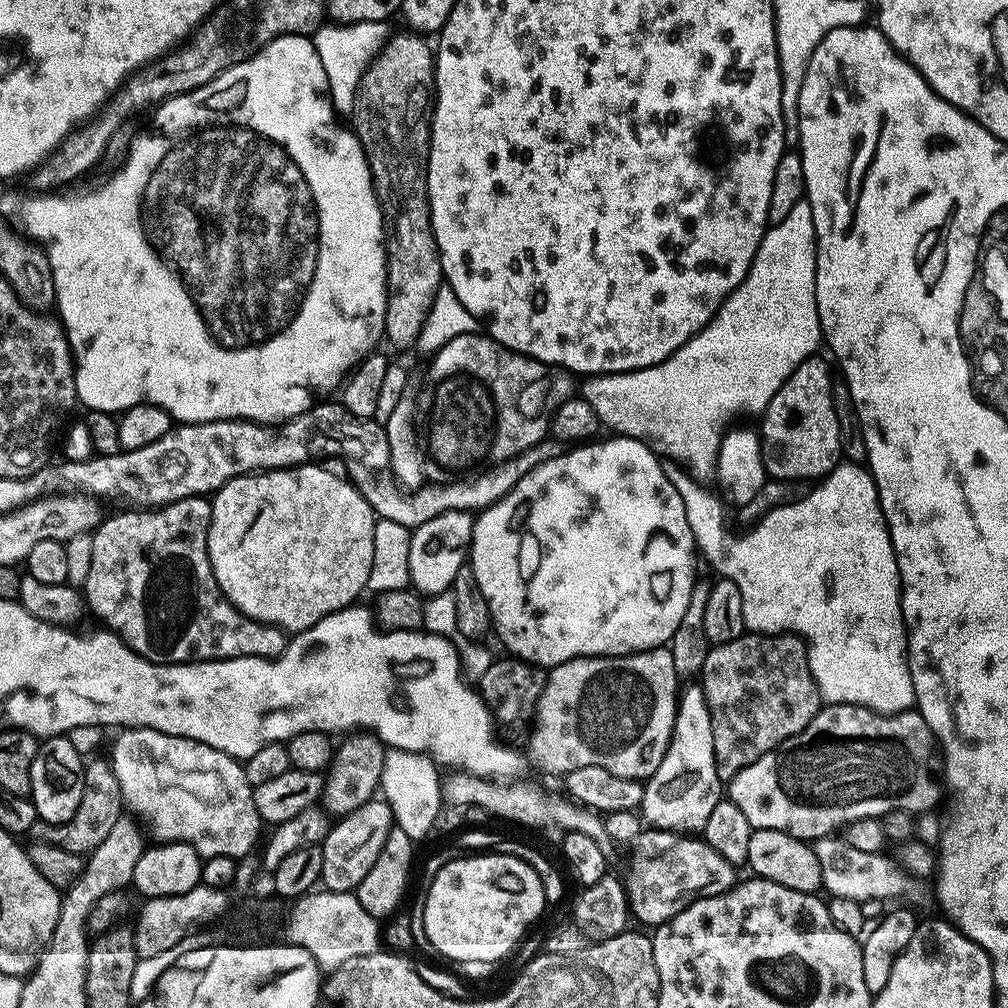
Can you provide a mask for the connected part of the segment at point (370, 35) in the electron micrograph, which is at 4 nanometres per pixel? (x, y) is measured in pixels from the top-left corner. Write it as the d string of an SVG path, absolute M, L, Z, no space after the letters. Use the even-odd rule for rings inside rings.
M383 20L358 22L357 24L325 22L312 33L310 39L312 45L318 50L318 56L322 58L322 66L328 78L332 107L337 113L350 114L354 110L364 72L367 71L376 56L383 51L385 44L390 39L388 26Z

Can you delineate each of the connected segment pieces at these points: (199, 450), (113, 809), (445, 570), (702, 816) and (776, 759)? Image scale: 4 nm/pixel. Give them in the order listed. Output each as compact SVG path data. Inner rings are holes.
M317 402L312 405L308 411L298 414L289 420L283 420L281 424L257 424L254 420L211 420L210 422L202 422L201 424L186 424L181 423L179 426L174 426L166 434L162 434L162 438L158 438L158 442L150 442L150 446L142 446L138 450L130 450L125 452L121 450L118 454L113 456L97 456L93 455L91 460L83 460L77 464L71 462L61 463L61 468L57 470L56 476L58 479L76 486L82 486L93 495L108 494L110 496L118 494L120 496L129 496L130 499L135 500L135 505L138 506L163 506L165 504L173 504L187 496L204 496L205 494L214 494L226 482L230 482L239 476L251 476L257 472L273 472L279 468L297 468L299 464L309 463L312 458L312 440L388 440L384 433L383 424L377 424L375 419L363 420L354 414L350 414L345 410L344 405L339 402L333 404L324 404L328 402Z
M89 759L85 763L82 802L78 806L78 810L74 810L74 818L70 818L70 822L62 822L61 824L37 822L32 827L31 835L39 843L53 844L62 850L70 850L71 852L91 854L95 848L102 846L102 842L110 834L114 822L120 820L125 807L122 790L118 786L118 778L114 778L111 763L107 759L96 759Z
M447 512L430 518L412 532L409 554L409 578L411 587L425 597L432 597L451 589L458 570L469 559L472 546L473 513Z
M685 687L679 693L672 741L662 758L662 763L658 765L658 770L654 770L654 774L649 776L644 784L644 797L638 809L643 823L658 828L661 832L703 833L710 813L722 798L722 781L718 778L714 762L714 730L710 722L710 710L704 700L703 687L695 687Z
M829 704L821 707L820 713L813 718L810 726L798 734L794 734L786 742L782 742L774 750L762 754L750 766L746 766L737 774L734 779L727 781L726 796L746 814L746 822L750 822L753 830L761 828L762 830L782 830L799 840L815 842L821 840L824 836L831 836L841 826L848 824L851 820L874 816L884 818L887 812L916 812L915 814L928 814L933 811L932 807L942 800L942 753L936 742L936 735L926 726L926 718L920 716L919 711L909 710L899 714L885 714L875 712L869 708L863 708L857 704Z

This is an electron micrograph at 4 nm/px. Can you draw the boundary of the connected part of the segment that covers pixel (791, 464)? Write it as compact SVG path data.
M817 354L800 363L798 370L794 370L794 374L790 374L790 378L786 378L786 382L778 390L778 394L774 394L774 398L770 398L770 406L766 406L762 419L759 421L761 424L760 428L758 427L758 435L764 459L764 470L773 480L816 482L834 471L836 465L841 463L838 419L831 397L834 372L833 369L832 372L828 369L828 364L822 356Z

